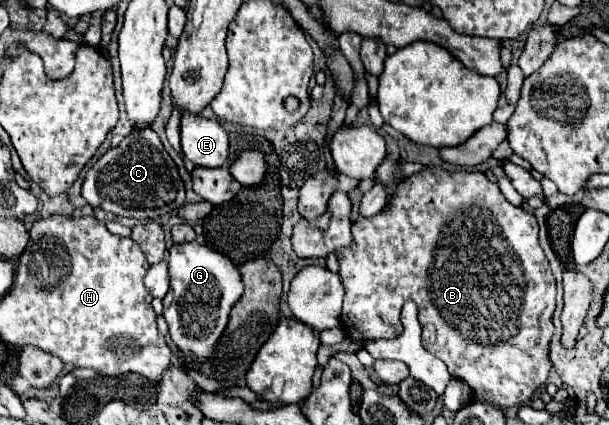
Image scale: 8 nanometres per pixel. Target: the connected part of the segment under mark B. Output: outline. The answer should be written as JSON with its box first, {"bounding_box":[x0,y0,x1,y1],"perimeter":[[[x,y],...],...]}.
{"bounding_box":[336,167,556,407],"perimeter":[[[428,167],[422,169],[420,173],[414,173],[412,177],[404,179],[386,213],[378,213],[370,219],[366,217],[358,217],[358,221],[352,225],[352,243],[348,247],[342,247],[336,251],[338,263],[340,263],[340,279],[344,285],[344,309],[342,309],[342,319],[344,319],[344,329],[346,325],[350,327],[350,331],[354,331],[360,339],[364,341],[374,341],[374,339],[394,339],[398,337],[398,333],[402,333],[402,323],[400,323],[400,309],[404,305],[404,301],[412,299],[418,305],[418,321],[422,325],[422,347],[432,353],[438,355],[450,369],[450,375],[464,379],[470,389],[474,389],[476,397],[488,403],[494,403],[498,407],[512,407],[512,405],[520,405],[530,401],[532,393],[544,385],[544,381],[548,379],[550,373],[550,359],[546,357],[548,353],[548,343],[550,337],[554,333],[554,325],[552,325],[552,313],[554,313],[554,297],[556,297],[556,281],[554,275],[550,271],[550,265],[544,257],[542,247],[538,245],[538,223],[536,217],[520,207],[514,207],[506,201],[506,197],[502,195],[502,191],[498,189],[496,183],[488,181],[484,173],[480,171],[444,171],[442,167]]]}

